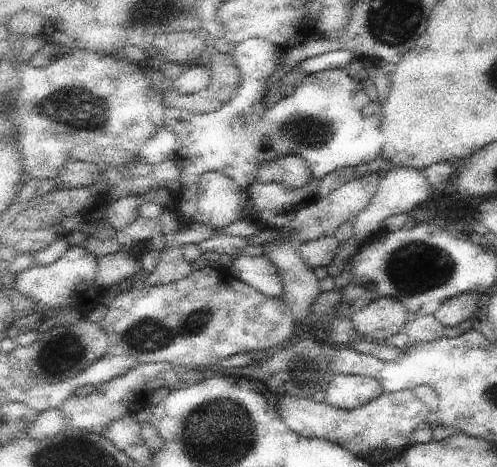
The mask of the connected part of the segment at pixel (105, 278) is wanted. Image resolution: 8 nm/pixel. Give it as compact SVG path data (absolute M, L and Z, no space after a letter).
M118 251L97 257L97 284L101 288L110 288L127 278L138 277L141 272L141 257L133 257L126 252Z

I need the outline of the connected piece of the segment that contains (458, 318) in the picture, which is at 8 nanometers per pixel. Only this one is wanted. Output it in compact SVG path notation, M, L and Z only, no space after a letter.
M474 293L458 294L458 296L446 300L434 315L445 327L458 326L468 318L474 318L478 298L479 296Z

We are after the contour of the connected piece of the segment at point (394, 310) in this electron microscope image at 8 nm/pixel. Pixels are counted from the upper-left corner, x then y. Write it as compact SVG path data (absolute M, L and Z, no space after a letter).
M383 296L373 298L351 321L366 340L382 342L401 332L409 318L410 310L400 300Z

